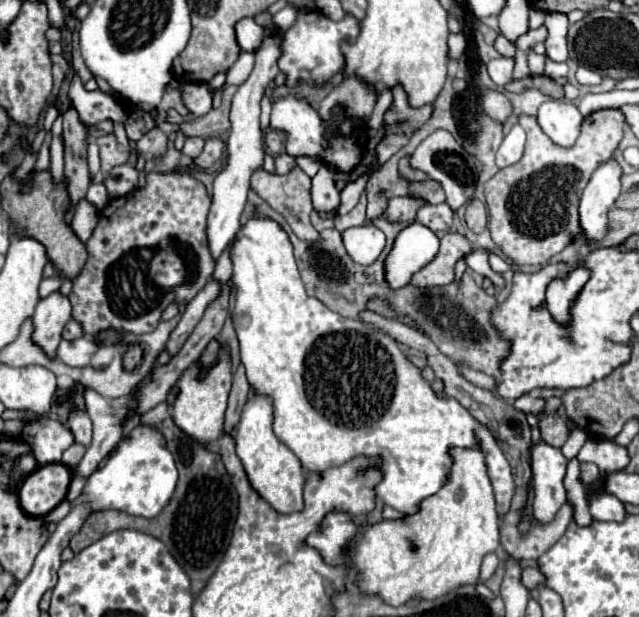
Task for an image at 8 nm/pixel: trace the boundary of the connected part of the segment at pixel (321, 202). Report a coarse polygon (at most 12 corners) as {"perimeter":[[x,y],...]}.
{"perimeter":[[320,164],[312,178],[312,206],[332,212],[340,204],[334,168]]}

